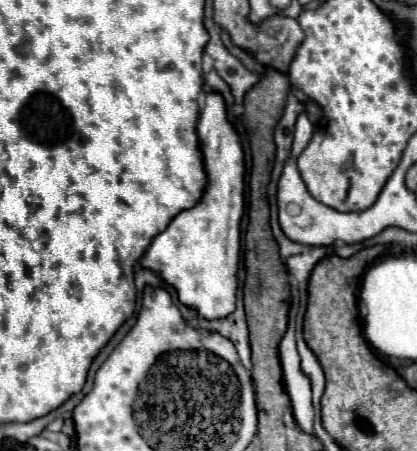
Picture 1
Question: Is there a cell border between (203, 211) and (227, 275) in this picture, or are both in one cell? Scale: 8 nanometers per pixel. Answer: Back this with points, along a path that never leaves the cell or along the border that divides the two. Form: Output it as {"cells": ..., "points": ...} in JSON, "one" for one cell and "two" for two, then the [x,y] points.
{"cells":"one","points":[[222,223],[222,269]]}

